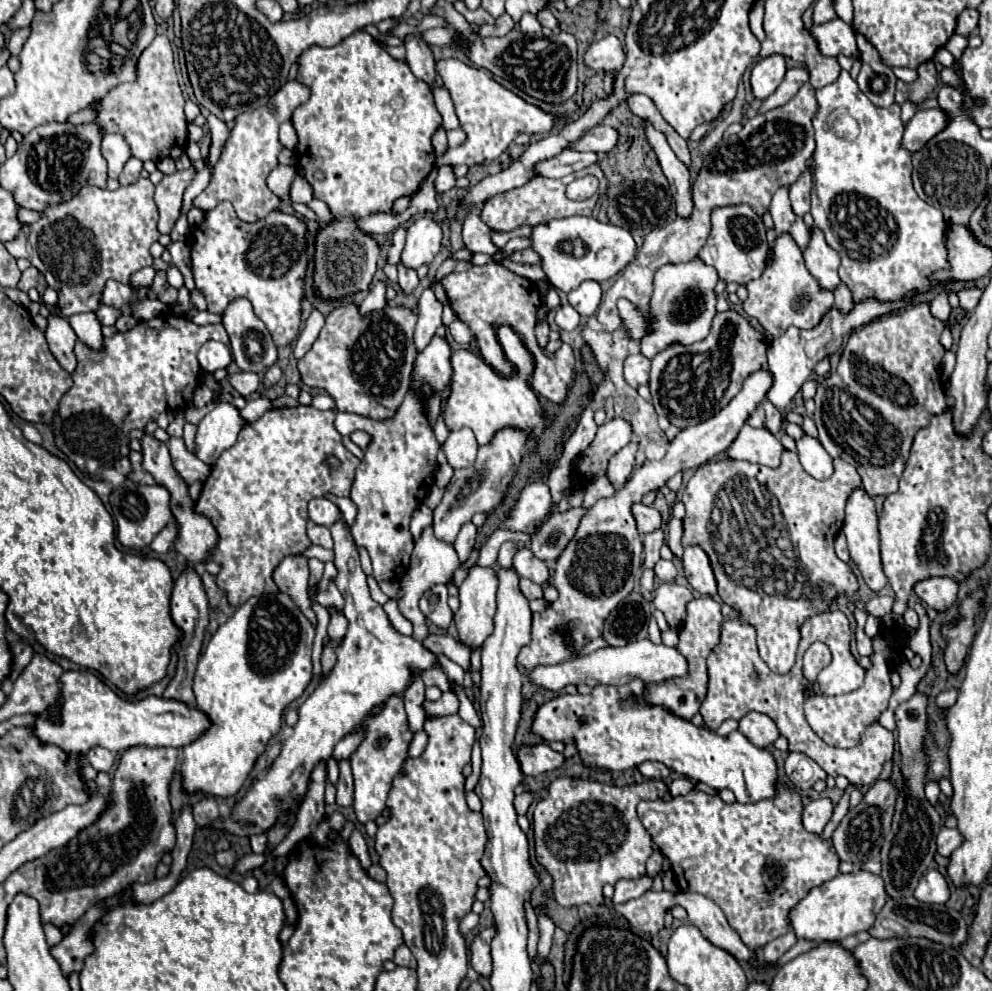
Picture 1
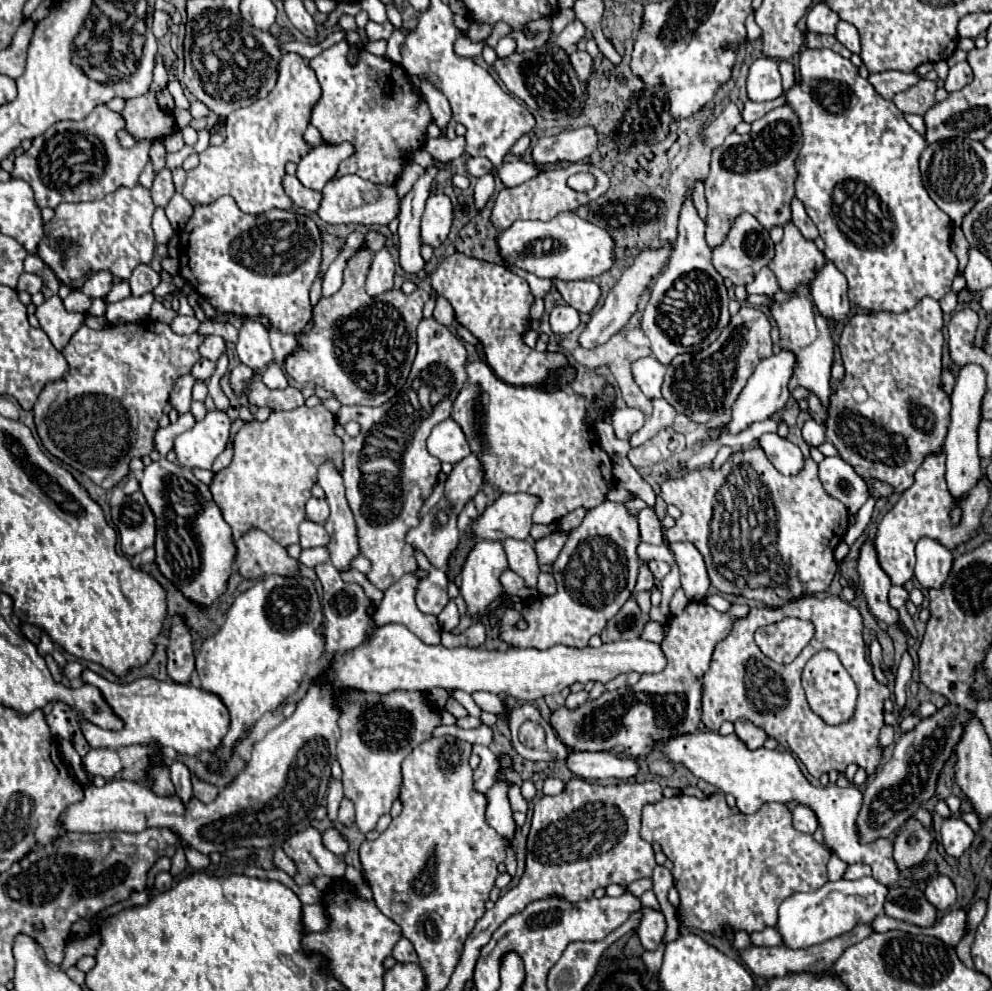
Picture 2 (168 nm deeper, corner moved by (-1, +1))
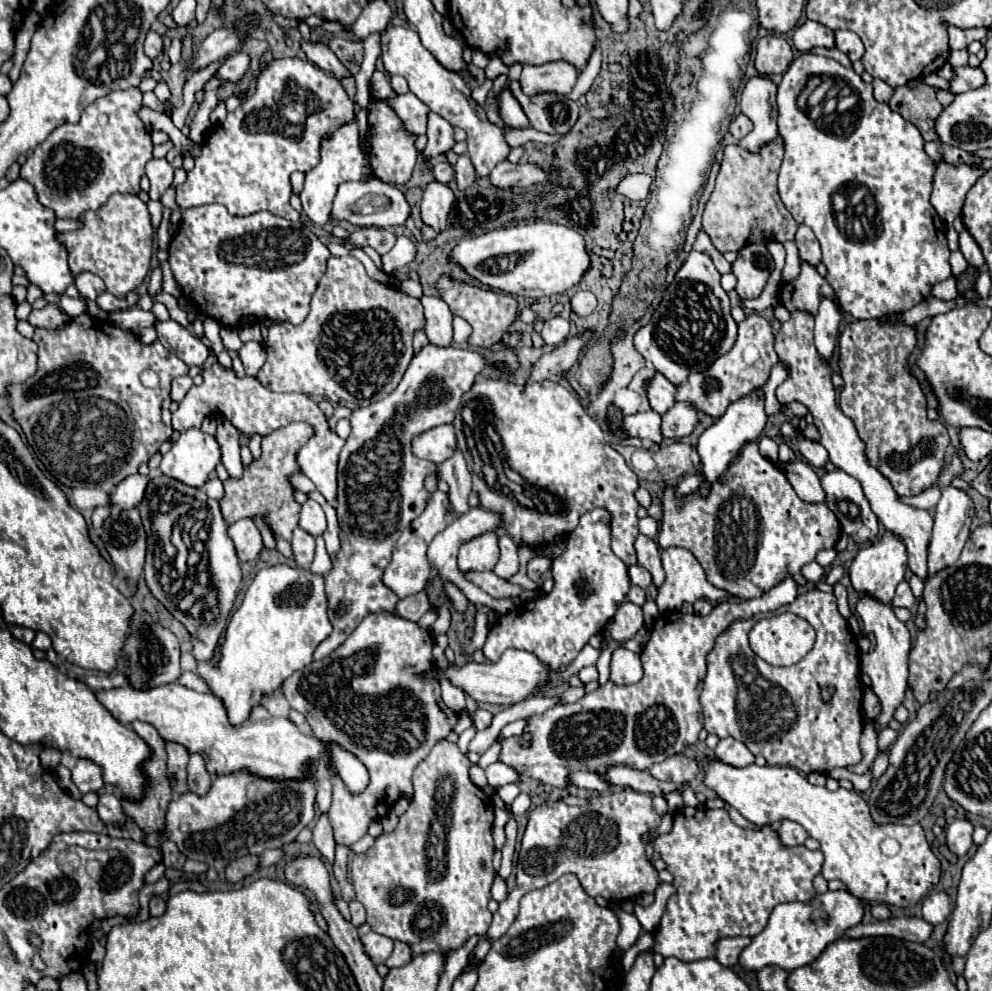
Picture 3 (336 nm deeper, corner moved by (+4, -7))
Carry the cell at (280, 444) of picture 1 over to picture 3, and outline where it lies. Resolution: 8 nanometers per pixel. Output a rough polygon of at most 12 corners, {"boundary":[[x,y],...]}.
{"boundary":[[308,423],[264,435],[262,455],[224,481],[228,525],[260,517],[292,539],[300,503],[290,475]]}

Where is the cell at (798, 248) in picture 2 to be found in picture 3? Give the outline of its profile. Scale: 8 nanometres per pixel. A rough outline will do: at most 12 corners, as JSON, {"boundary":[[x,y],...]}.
{"boundary":[[800,261],[780,289],[788,311],[814,315],[822,297],[836,299],[816,267]]}

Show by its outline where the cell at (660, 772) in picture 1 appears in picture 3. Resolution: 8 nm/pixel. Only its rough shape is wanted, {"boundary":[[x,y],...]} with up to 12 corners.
{"boundary":[[674,755],[650,767],[660,781],[686,783],[698,773],[698,761]]}

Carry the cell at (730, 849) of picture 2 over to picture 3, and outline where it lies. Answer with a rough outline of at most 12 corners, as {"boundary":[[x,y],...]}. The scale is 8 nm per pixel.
{"boundary":[[682,807],[648,841],[676,887],[654,951],[716,957],[814,899],[820,851]]}

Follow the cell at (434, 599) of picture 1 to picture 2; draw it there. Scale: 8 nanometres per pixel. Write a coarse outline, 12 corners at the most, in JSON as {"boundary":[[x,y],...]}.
{"boundary":[[429,571],[419,581],[419,611],[439,615],[447,605],[447,575]]}

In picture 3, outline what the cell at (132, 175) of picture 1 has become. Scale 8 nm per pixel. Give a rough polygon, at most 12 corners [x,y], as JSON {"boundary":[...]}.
{"boundary":[[140,89],[56,127],[20,167],[58,219],[140,191]]}

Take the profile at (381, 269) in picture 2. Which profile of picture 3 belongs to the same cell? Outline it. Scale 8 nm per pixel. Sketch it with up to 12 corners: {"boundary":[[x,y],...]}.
{"boundary":[[398,237],[396,245],[382,255],[382,271],[392,275],[416,255],[408,237]]}

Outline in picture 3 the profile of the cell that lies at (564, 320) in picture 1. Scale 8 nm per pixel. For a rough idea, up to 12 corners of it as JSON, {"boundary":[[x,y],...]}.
{"boundary":[[556,315],[544,321],[540,335],[556,347],[568,339],[570,321]]}

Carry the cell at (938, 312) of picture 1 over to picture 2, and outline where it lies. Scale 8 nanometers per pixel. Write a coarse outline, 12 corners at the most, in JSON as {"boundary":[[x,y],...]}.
{"boundary":[[961,227],[953,229],[951,247],[959,259],[959,269],[967,265],[969,243]]}

